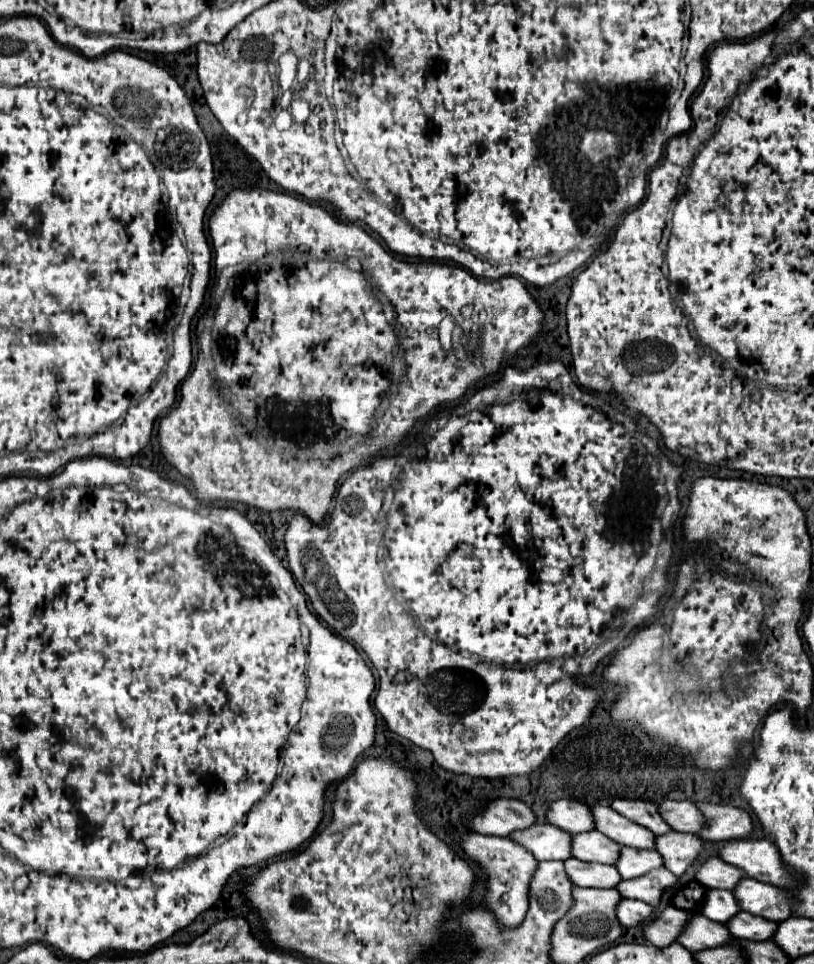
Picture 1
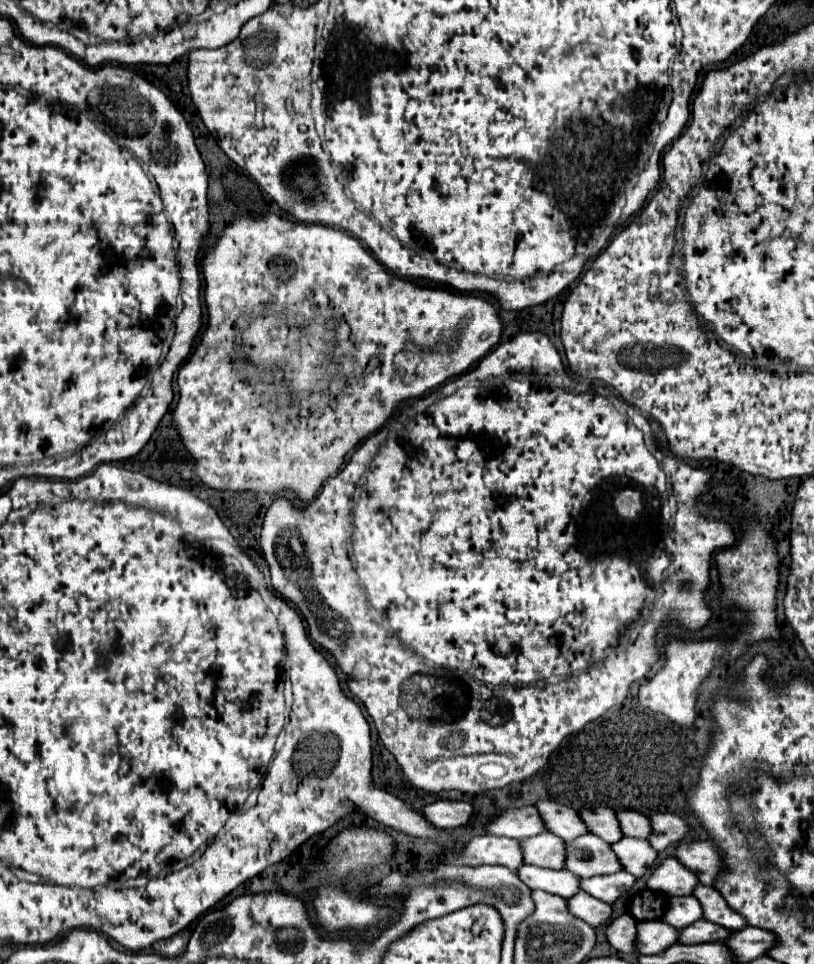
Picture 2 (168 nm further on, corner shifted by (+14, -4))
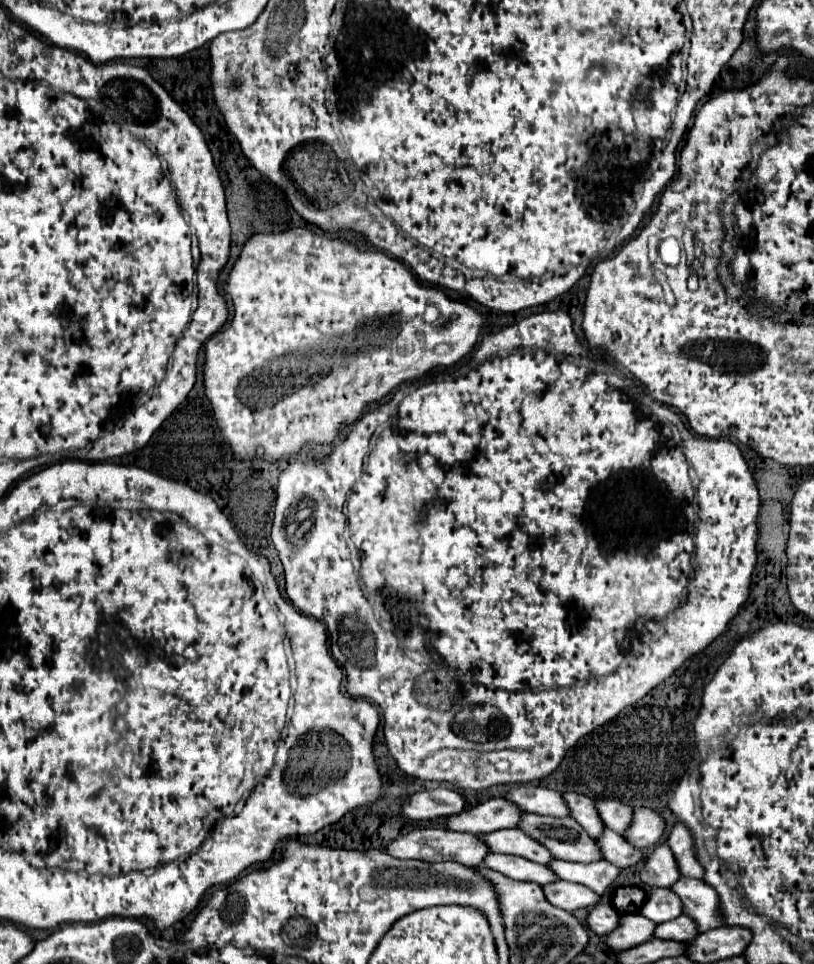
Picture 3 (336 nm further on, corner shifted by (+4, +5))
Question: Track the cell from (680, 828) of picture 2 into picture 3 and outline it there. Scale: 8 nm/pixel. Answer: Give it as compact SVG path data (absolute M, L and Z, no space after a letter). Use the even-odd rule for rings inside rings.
M636 808L634 822L630 822L630 830L626 830L626 834L622 836L636 848L648 848L660 842L664 828L664 820L654 810Z

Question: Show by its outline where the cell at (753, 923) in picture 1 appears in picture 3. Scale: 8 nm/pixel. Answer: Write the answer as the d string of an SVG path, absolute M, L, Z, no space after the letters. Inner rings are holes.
M678 916L670 922L658 924L654 930L654 936L660 940L676 940L676 942L686 942L696 936L696 924L688 916Z

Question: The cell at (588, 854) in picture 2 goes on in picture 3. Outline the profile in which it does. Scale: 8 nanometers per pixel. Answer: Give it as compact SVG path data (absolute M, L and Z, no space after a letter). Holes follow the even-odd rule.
M522 814L518 830L546 846L550 854L566 862L596 862L602 854L582 826L572 818L552 818L540 814Z

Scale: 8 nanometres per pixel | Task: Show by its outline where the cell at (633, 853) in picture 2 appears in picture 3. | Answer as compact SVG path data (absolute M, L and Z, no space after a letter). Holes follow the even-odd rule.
M604 830L598 838L598 848L602 850L602 858L614 866L620 868L628 868L634 866L636 862L640 862L642 858L642 850L630 846L620 834L612 832L612 830Z

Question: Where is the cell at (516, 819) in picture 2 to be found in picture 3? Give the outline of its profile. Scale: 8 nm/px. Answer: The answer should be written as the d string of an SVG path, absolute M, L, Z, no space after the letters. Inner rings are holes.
M492 798L476 804L470 810L448 816L446 828L454 832L466 832L466 834L488 834L490 830L516 828L520 814L522 810L518 810L516 806L510 806L510 802L504 802L502 798ZM492 824L498 824L498 826L492 828ZM500 824L504 826L500 828Z

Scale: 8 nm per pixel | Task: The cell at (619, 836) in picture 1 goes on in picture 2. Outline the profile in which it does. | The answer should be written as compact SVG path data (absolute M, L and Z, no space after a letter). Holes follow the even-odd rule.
M538 801L536 807L538 807L548 831L562 837L564 841L576 839L576 835L590 833L588 827L584 827L584 821L580 819L580 813L572 807L560 805L556 801Z

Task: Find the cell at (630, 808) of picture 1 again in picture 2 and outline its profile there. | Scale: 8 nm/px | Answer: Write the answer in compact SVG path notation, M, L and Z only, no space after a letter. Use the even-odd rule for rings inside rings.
M584 807L580 809L580 817L590 827L590 831L602 837L606 843L616 843L624 837L620 831L620 821L616 819L616 811L610 807Z

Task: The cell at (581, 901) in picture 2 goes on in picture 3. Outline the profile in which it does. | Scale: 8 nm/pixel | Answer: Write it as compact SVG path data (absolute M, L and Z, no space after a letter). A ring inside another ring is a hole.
M564 880L550 882L542 886L542 890L552 906L558 906L566 912L574 912L578 908L592 908L594 904L598 904L598 894L574 882L564 882Z

